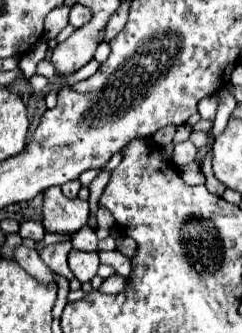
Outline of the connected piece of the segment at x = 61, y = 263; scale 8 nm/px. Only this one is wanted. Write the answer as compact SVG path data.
M61 241L55 245L47 245L43 249L39 249L39 257L43 259L43 263L57 275L65 277L65 279L73 279L71 269L67 267L67 253L71 251L71 243L69 241Z

